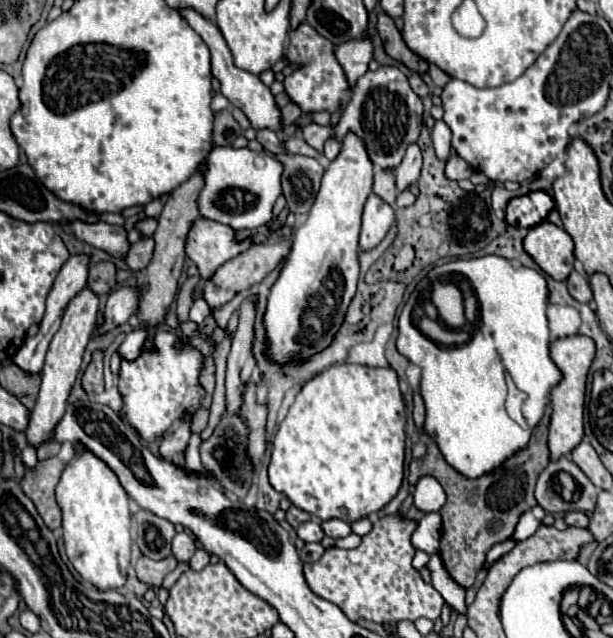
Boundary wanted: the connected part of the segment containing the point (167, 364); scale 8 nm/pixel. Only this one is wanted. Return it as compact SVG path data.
M161 330L155 338L153 338L153 346L157 348L157 352L141 352L141 356L135 362L121 362L121 372L119 372L119 390L123 396L123 416L127 420L127 424L131 428L135 428L145 440L155 440L159 434L163 434L165 430L169 430L169 426L175 422L175 418L181 418L185 412L195 412L205 390L199 386L197 376L199 370L203 366L203 356L193 350L191 346L187 346L185 338L181 336L183 342L183 350L177 352L173 348L175 342L175 334L169 334L167 330Z

